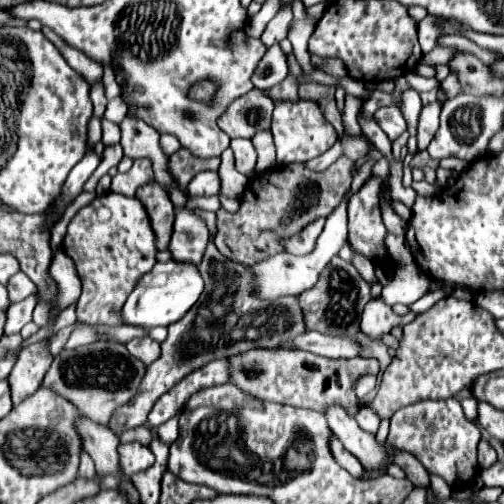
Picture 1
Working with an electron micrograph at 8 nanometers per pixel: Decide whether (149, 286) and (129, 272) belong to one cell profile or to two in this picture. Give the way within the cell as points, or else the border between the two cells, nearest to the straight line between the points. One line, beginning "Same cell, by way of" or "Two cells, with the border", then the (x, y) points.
Two cells, with the border (124, 325), (122, 311), (127, 298), (131, 295), (131, 292), (135, 291), (139, 280), (142, 280), (142, 277), (147, 275), (158, 262)

